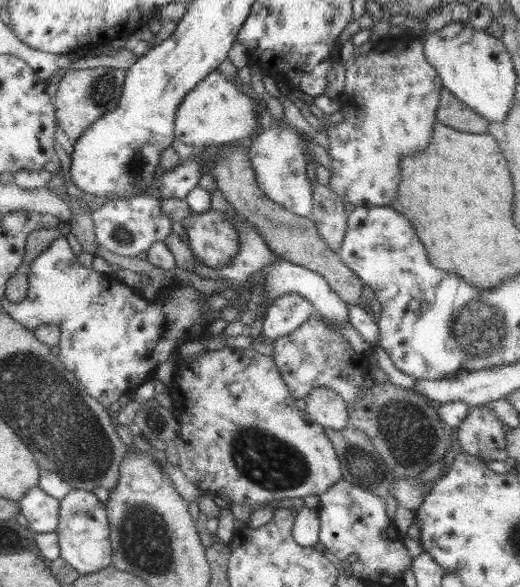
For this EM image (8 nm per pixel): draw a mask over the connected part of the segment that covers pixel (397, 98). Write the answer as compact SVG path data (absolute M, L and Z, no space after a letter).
M424 42L415 44L378 44L368 53L354 58L347 70L341 71L345 78L345 92L355 108L355 120L333 120L326 135L331 156L328 186L344 202L353 206L383 206L392 203L399 184L399 158L401 154L415 154L431 144L433 125L437 122L437 107L440 101L442 80L437 71L427 62Z

